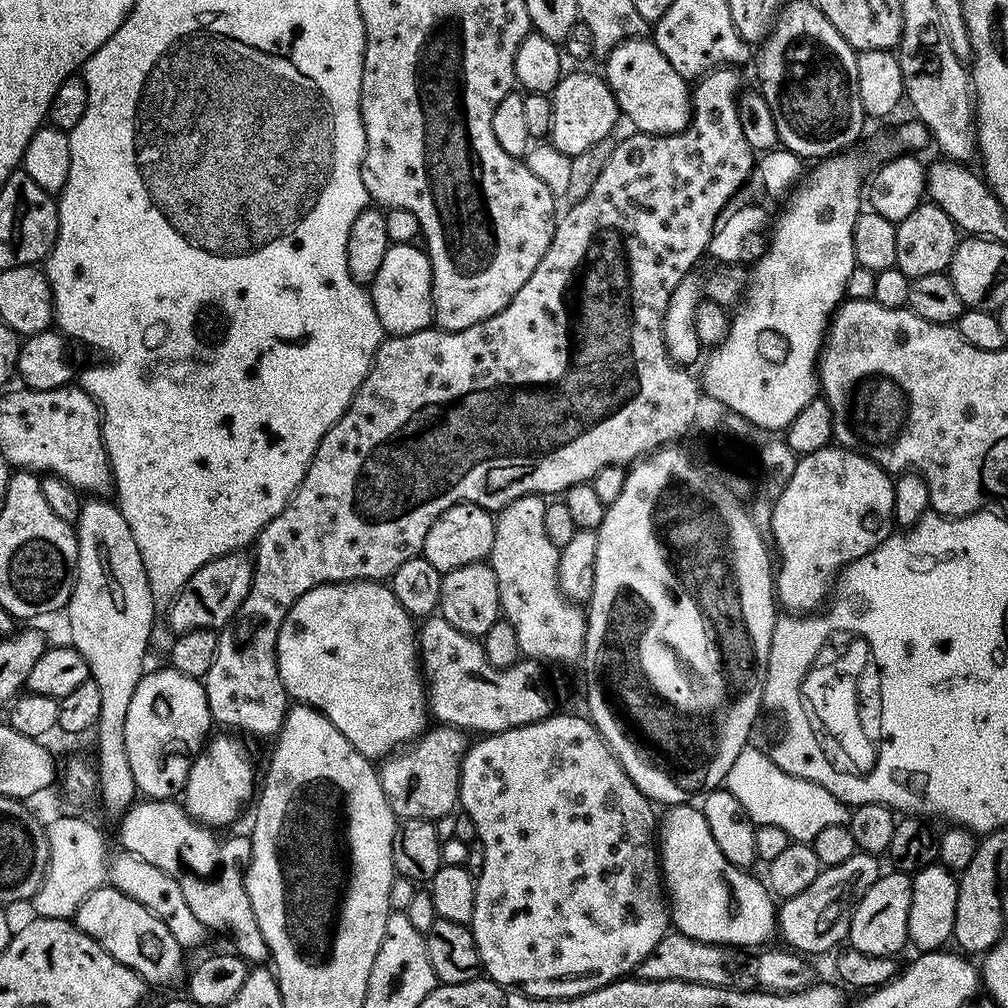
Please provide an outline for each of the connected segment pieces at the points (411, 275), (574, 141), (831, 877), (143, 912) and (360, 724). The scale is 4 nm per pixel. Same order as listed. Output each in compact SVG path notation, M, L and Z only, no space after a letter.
M423 251L414 253L405 264L385 262L370 285L370 295L380 327L388 336L409 336L433 327L438 309L432 295L432 264Z
M588 72L561 75L560 81L550 93L550 99L552 105L550 144L562 155L571 158L580 156L617 127L618 109L615 95L599 75L591 76Z
M853 852L850 858L846 858L840 864L829 864L821 867L818 878L814 878L811 886L806 886L802 894L783 901L778 908L778 932L789 940L791 947L799 953L824 952L836 944L836 936L832 932L820 932L820 919L824 911L840 896L843 888L853 888L856 894L862 894L872 885L873 877L877 875L877 857L871 852Z
M109 884L102 885L98 889L90 892L85 900L81 902L75 911L72 921L76 928L82 930L84 934L90 935L112 958L117 958L124 966L130 967L147 985L166 986L183 979L185 975L182 964L184 949L174 939L168 926L155 915L153 909L146 907L140 902L141 899L133 895L126 894L118 889L114 889Z
M346 580L342 584L323 584L302 594L284 619L276 643L276 671L283 691L288 691L293 701L320 709L373 762L401 746L411 745L424 735L430 721L426 680L418 659L418 628L412 623L412 613L406 611L384 582Z

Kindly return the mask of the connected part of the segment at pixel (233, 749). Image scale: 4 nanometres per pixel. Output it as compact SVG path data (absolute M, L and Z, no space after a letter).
M236 734L213 735L201 747L196 760L190 766L188 780L182 789L182 807L195 823L224 830L240 816L244 803L257 791L256 772L252 769L252 756Z

